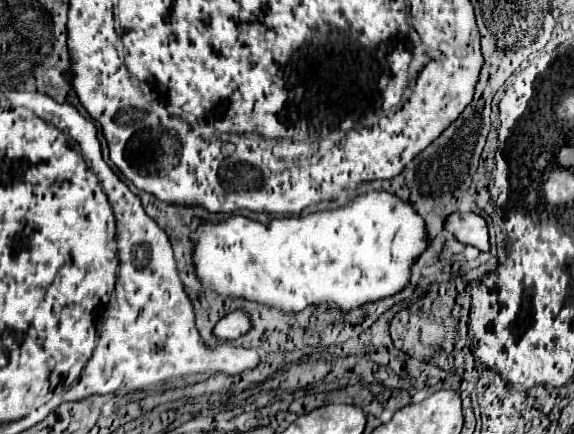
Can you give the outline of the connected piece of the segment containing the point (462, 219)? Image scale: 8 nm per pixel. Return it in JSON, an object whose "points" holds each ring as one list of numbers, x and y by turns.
{"points":[[455,211,453,215,447,217,445,229,461,243,473,245,481,251,489,251,489,235,487,235,487,221,469,211,469,213,459,213]]}

